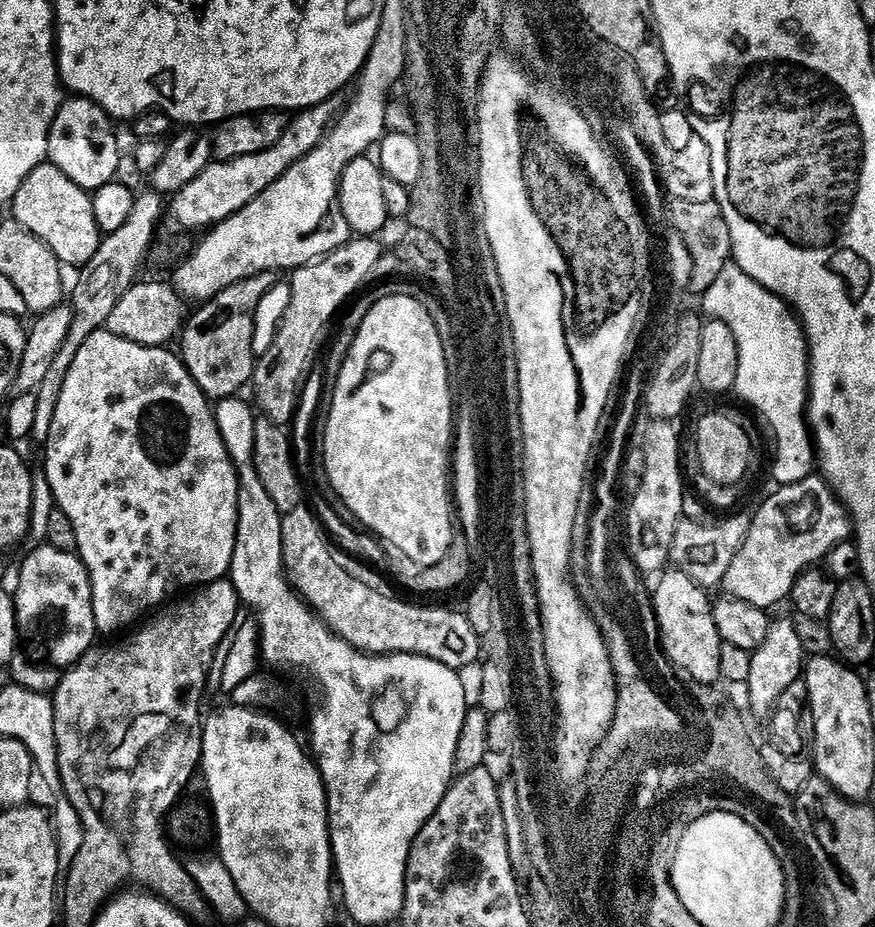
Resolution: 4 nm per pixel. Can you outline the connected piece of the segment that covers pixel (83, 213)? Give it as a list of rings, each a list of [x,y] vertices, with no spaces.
[[[51,162],[39,164],[26,178],[26,182],[22,182],[18,194],[10,202],[11,208],[14,219],[22,222],[30,234],[42,238],[61,265],[86,266],[94,254],[98,254],[102,233],[94,218],[91,195],[70,182],[70,178],[66,178],[66,174],[62,174],[62,170],[58,170],[58,166]]]

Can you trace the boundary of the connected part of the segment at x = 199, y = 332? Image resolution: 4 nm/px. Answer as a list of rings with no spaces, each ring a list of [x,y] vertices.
[[[253,276],[251,280],[244,280],[240,284],[235,284],[220,293],[215,300],[205,303],[204,308],[196,317],[187,321],[182,332],[182,339],[179,341],[179,355],[182,357],[184,365],[188,367],[188,373],[194,378],[194,382],[208,397],[209,401],[219,402],[232,397],[245,387],[251,385],[252,376],[256,373],[258,363],[258,351],[256,352],[256,311],[260,308],[260,299],[264,296],[264,291],[268,288],[269,277]]]

